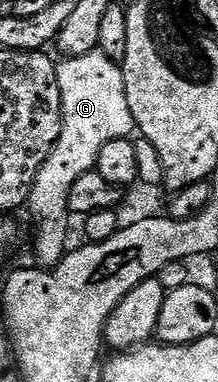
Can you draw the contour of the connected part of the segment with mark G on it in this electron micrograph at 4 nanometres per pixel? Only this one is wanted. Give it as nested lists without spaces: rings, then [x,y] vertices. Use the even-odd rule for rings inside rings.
[[[95,49],[89,54],[66,57],[56,63],[56,68],[61,87],[62,130],[34,179],[27,203],[27,210],[37,224],[33,262],[43,271],[55,269],[69,250],[69,193],[74,183],[94,169],[104,144],[128,139],[135,130],[135,119],[125,96],[122,67],[113,63],[104,52]]]

